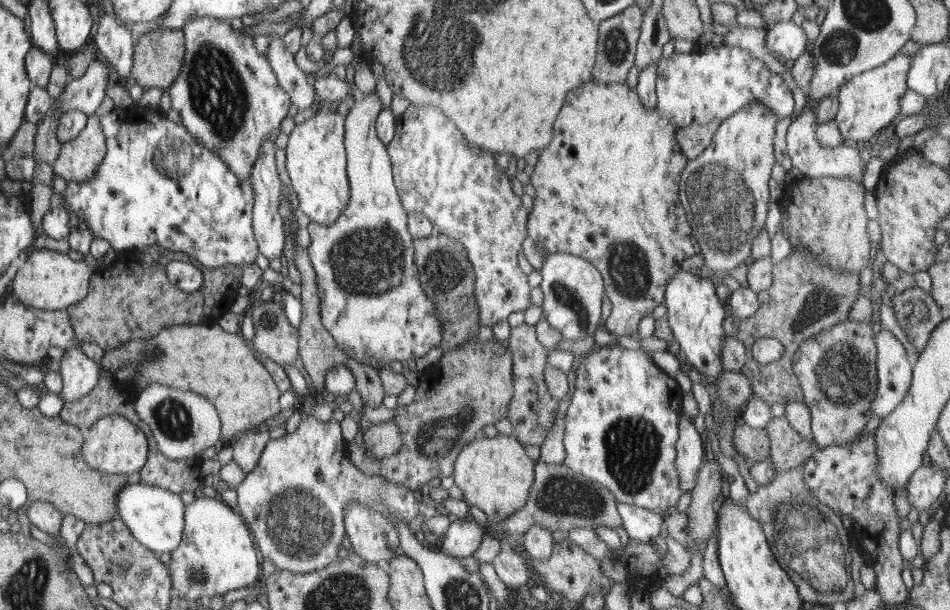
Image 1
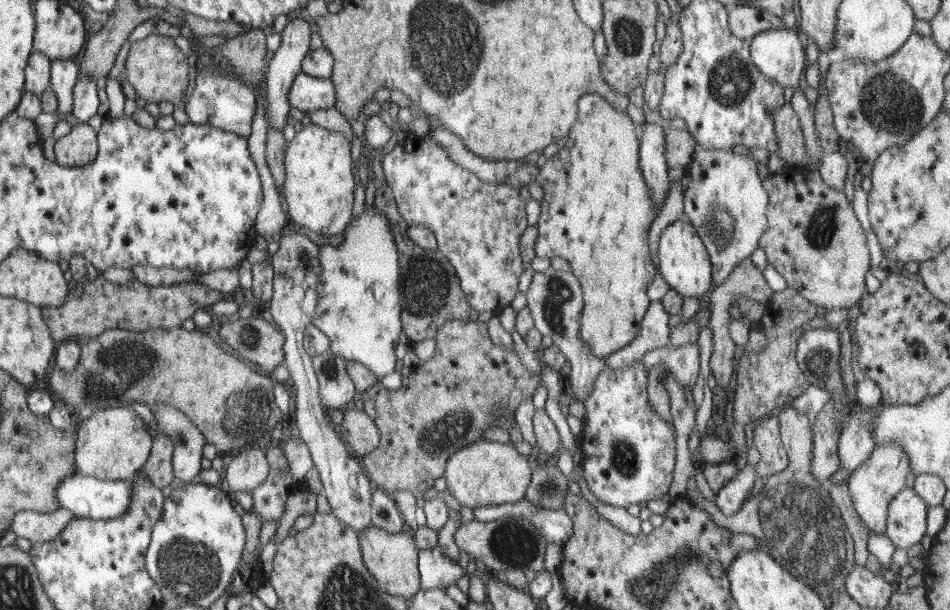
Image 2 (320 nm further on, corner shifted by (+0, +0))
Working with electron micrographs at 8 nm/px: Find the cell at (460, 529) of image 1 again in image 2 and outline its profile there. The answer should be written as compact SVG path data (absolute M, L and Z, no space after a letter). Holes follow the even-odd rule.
M438 544L431 550L422 550L418 562L424 590L449 588L456 585L466 573L458 564L458 560L448 558Z

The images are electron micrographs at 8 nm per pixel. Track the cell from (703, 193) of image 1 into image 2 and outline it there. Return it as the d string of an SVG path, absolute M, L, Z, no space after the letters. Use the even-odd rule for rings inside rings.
M696 146L692 160L683 170L681 180L683 188L684 216L694 225L702 239L711 262L712 282L721 285L734 268L744 259L748 259L759 247L759 240L767 227L767 206L769 196L764 190L763 180L758 175L758 162L747 151L731 148L704 149Z

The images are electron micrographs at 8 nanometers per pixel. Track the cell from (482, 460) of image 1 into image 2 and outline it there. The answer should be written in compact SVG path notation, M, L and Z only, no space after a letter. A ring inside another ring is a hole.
M482 439L465 446L462 450L457 450L449 458L444 475L447 480L448 492L451 492L462 504L466 512L470 512L479 506L501 505L524 499L526 489L533 475L533 465L533 461L529 457L520 454L516 446Z

